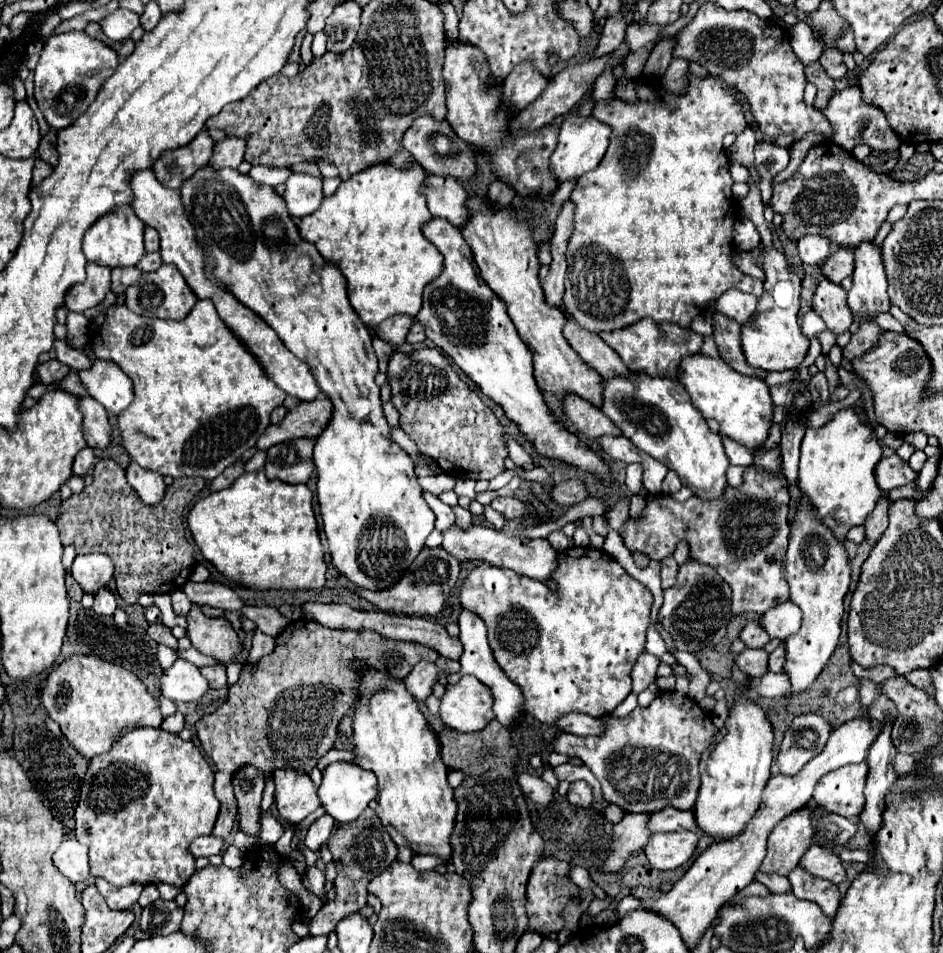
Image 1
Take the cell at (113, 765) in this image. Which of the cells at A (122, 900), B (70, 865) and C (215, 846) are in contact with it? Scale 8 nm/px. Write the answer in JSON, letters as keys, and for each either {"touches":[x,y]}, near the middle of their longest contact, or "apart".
{"A":{"touches":[116,885]},"B":{"touches":[88,852]},"C":{"touches":[193,840]}}

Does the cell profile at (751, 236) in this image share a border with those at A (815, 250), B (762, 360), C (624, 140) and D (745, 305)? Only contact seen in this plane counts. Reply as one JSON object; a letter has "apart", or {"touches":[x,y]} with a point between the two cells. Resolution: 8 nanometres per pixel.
{"A":"apart","B":{"touches":[753,225]},"C":{"touches":[732,233]},"D":"apart"}

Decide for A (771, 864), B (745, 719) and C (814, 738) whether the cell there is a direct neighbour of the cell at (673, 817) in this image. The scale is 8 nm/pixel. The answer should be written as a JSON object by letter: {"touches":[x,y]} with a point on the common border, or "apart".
{"A":"apart","B":{"touches":[695,820]},"C":"apart"}

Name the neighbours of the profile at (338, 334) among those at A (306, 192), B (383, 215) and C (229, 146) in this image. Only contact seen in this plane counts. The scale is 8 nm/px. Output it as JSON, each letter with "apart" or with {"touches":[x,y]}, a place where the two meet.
{"A":{"touches":[287,208]},"B":{"touches":[338,268]},"C":{"touches":[221,168]}}

